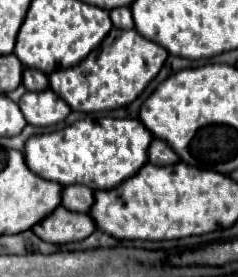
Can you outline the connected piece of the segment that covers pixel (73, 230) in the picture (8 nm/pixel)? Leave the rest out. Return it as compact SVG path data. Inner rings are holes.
M58 206L44 220L40 220L32 230L44 242L64 244L64 242L84 240L96 230L96 226L92 224L92 220L88 220L88 214L76 214Z

